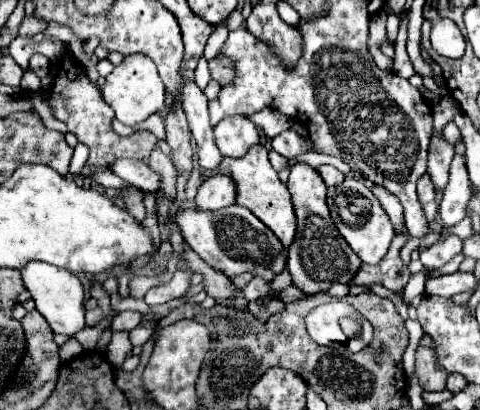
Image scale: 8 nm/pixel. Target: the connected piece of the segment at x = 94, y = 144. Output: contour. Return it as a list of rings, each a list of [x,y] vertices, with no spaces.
[[[62,62],[60,64],[62,70],[58,70],[56,78],[53,79],[52,85],[48,92],[41,93],[44,102],[50,106],[54,118],[62,120],[68,130],[72,134],[76,134],[78,142],[80,144],[86,144],[90,148],[90,158],[86,162],[86,166],[82,168],[82,176],[90,178],[94,174],[96,168],[112,168],[112,164],[118,160],[118,158],[144,158],[144,156],[150,156],[150,150],[156,146],[158,138],[152,134],[152,132],[134,132],[132,136],[128,138],[122,138],[118,136],[114,130],[112,130],[112,120],[114,120],[114,110],[102,100],[102,94],[100,90],[90,82],[88,74],[84,70],[72,70],[72,68],[78,68],[74,66],[74,62],[66,64]]]

